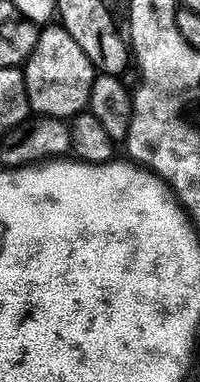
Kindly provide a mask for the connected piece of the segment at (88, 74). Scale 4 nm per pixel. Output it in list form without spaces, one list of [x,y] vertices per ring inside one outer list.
[[[60,25],[40,28],[37,43],[23,64],[30,112],[38,111],[38,116],[65,121],[86,110],[92,93],[95,68],[89,60],[89,51],[80,45],[78,36]]]

